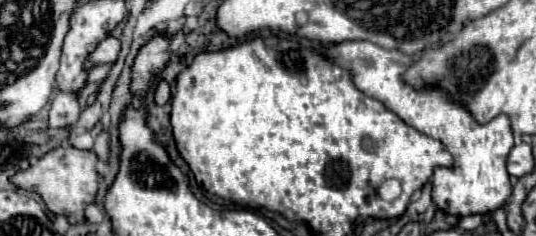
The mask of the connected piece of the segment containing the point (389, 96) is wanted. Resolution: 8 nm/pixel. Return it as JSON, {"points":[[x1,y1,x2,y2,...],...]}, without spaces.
{"points":[[342,41,332,47,324,47,322,53,328,53,336,65,344,65,352,73,354,85,382,101,392,113,396,113,404,123,412,125,416,131,438,139,454,157,454,167,438,167,432,175,432,201,438,209,448,215,490,215,496,209,504,207,506,199,512,193,510,175,506,171,506,159,514,147,514,137,510,129,510,119,498,115,486,125,480,125,472,115,462,107,452,103,446,91,440,87,414,91,402,81,402,73,408,65,414,63,414,57,400,53,398,49,382,49,370,41]]}

